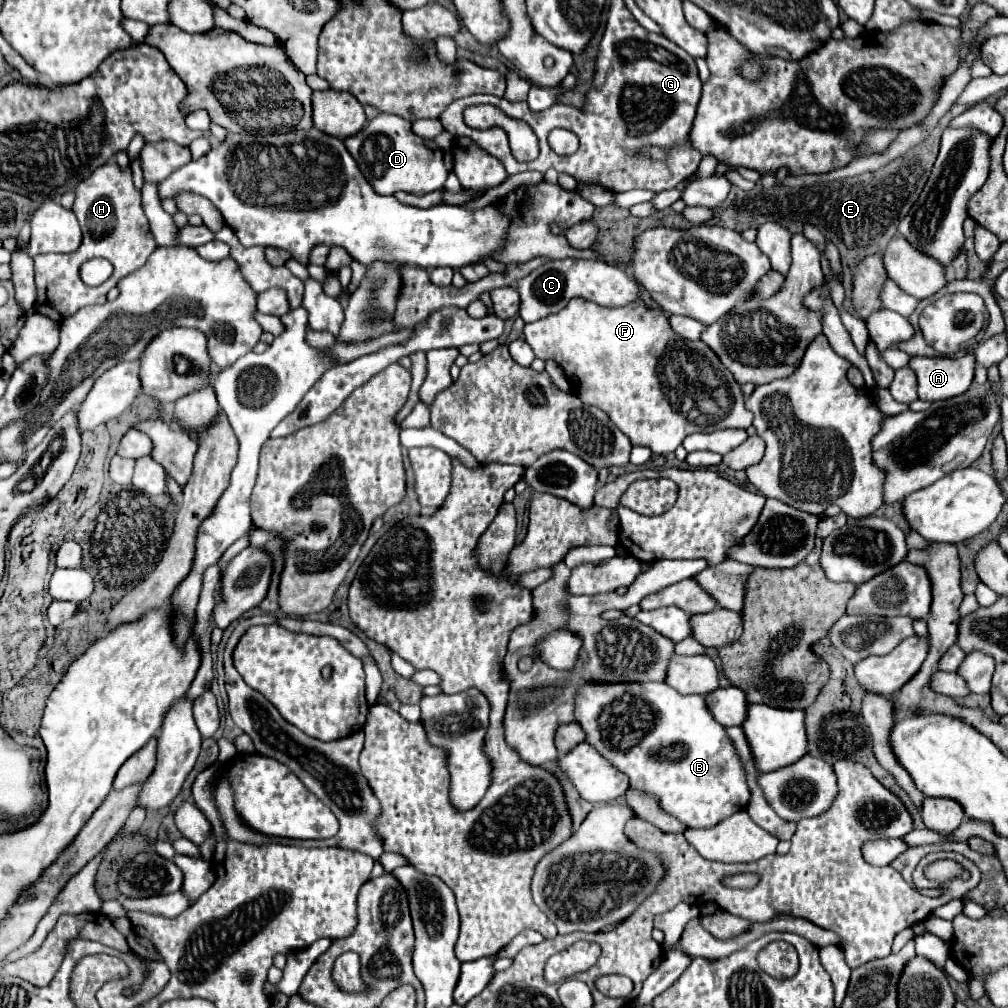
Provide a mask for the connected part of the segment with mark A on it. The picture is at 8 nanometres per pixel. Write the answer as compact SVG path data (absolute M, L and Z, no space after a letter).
M964 355L960 359L950 359L950 357L912 357L908 367L916 373L918 377L918 397L924 401L940 401L940 399L950 399L956 397L964 391L968 391L972 377L974 377L974 355Z

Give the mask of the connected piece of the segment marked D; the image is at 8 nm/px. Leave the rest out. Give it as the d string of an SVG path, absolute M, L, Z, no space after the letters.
M380 113L356 135L352 135L352 139L344 141L362 175L368 179L372 189L378 191L378 195L394 195L396 189L404 189L414 195L426 195L442 189L448 179L448 169L442 161L442 149L432 139L414 135L410 125L412 123L406 119Z

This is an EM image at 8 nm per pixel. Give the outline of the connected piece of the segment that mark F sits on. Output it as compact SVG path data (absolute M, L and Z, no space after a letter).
M576 297L562 311L526 324L523 332L536 357L552 357L560 363L582 403L606 411L612 423L630 437L634 445L650 447L654 455L674 453L692 433L712 433L718 427L748 429L752 425L752 413L744 407L740 385L732 379L732 373L722 367L716 353L702 341L680 339L668 327L666 313L650 309L642 299L628 307L610 309Z

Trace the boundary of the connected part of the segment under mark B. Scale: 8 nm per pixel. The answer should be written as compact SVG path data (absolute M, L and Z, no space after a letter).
M588 681L576 691L576 723L584 729L586 741L600 751L630 781L630 789L648 793L672 817L688 829L706 829L742 811L750 799L742 763L724 727L712 719L702 695L680 695L666 683L604 683Z

